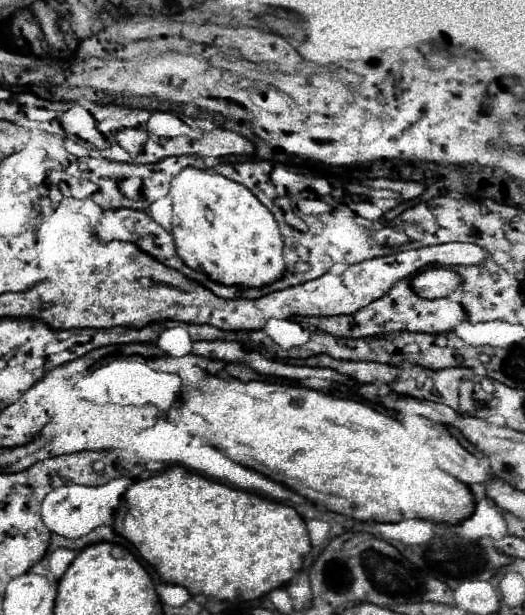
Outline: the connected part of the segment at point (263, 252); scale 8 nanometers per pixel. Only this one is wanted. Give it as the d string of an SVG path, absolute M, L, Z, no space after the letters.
M183 168L173 180L169 196L173 198L173 238L179 258L195 270L211 274L211 278L231 286L265 286L283 276L283 238L273 214L257 200L257 196L243 184L233 182L213 170Z

